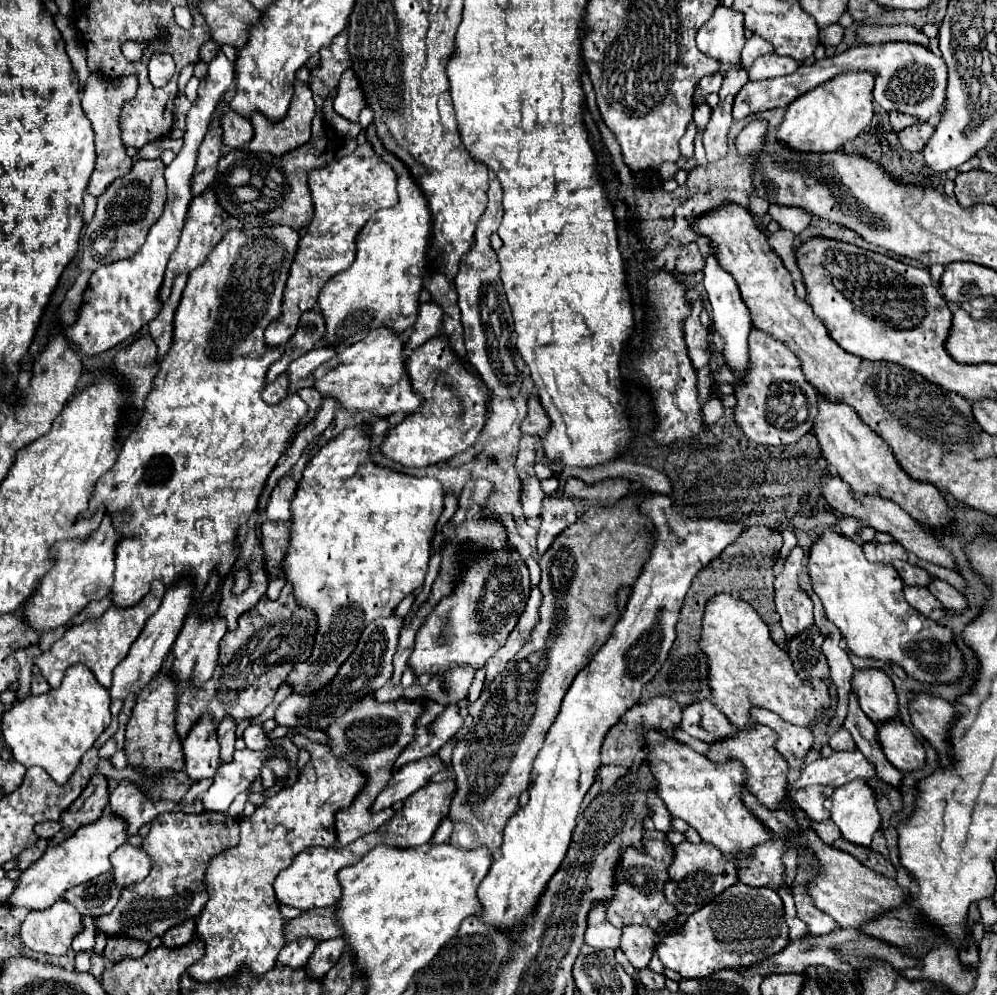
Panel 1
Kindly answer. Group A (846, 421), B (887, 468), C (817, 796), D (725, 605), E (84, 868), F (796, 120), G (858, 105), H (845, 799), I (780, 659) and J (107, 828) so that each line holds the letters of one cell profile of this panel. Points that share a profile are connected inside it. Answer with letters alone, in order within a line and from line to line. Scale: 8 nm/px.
A B
C
D I
E J
F G
H

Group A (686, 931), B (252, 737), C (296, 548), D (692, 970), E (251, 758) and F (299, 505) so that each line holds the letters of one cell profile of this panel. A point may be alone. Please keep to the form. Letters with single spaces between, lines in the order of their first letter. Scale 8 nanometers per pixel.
A D
B
C F
E

